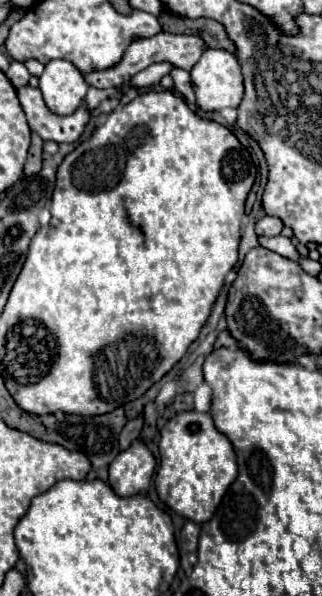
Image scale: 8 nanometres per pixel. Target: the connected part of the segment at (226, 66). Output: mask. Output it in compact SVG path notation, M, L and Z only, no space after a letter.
M207 48L201 56L201 60L191 70L191 84L197 96L197 104L201 110L221 110L227 106L239 106L243 98L243 78L241 78L241 66L229 50L223 48Z

